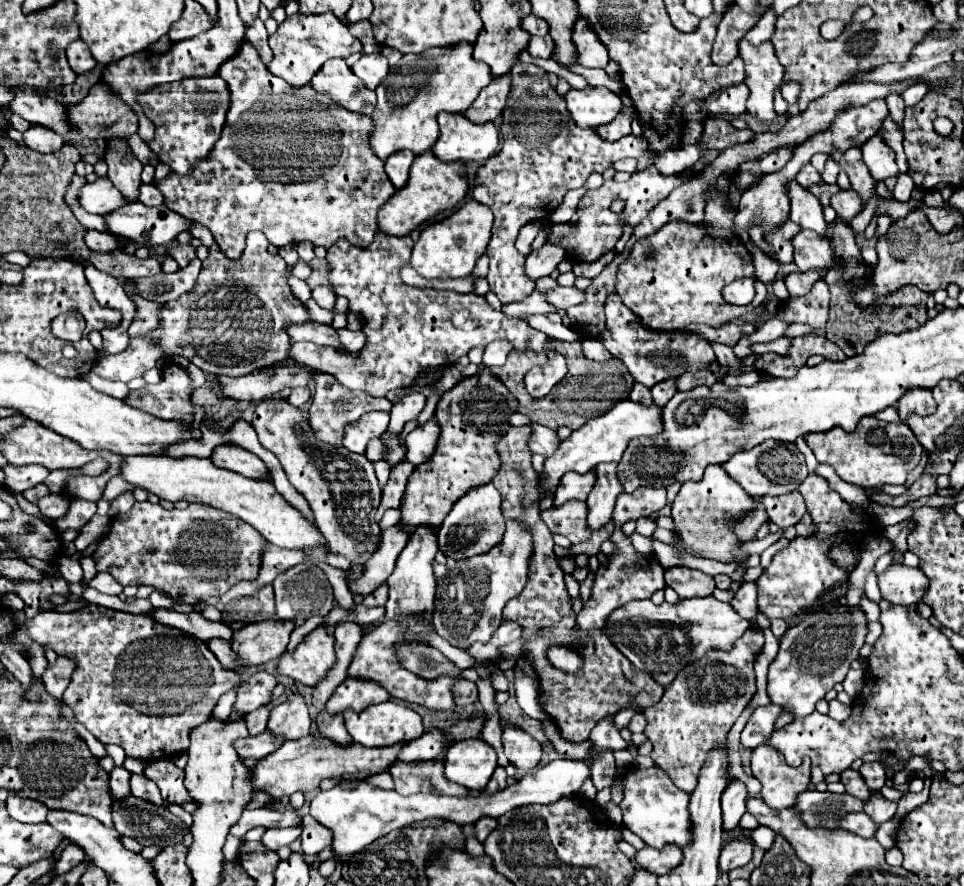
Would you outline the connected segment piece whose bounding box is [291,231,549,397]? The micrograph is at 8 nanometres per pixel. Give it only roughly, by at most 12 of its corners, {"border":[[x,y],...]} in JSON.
{"border":[[411,237],[337,241],[329,283],[363,315],[361,353],[293,361],[385,397],[477,345],[549,337],[481,295],[401,281]]}

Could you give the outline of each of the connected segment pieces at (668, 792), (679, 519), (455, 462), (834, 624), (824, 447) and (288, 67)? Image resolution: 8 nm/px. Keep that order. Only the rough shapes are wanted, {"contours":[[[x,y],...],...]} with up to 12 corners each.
{"contours":[[[623,771],[623,825],[649,847],[693,843],[689,793]],[[723,467],[671,505],[679,557],[745,563],[733,521],[755,501]],[[469,377],[435,411],[437,451],[415,467],[399,525],[437,533],[489,483],[495,441],[517,407]],[[861,607],[787,629],[767,693],[795,717],[841,683],[865,645]],[[903,423],[805,435],[817,461],[865,489],[903,485],[923,447]],[[331,13],[287,17],[269,71],[305,87],[331,57],[363,51]]]}

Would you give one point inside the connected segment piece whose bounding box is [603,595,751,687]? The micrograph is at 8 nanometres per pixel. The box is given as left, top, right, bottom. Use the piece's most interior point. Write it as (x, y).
(661, 639)

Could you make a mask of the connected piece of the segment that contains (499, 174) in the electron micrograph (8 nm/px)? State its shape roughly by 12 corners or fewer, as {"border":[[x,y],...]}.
{"border":[[519,61],[501,151],[473,199],[495,215],[489,289],[523,301],[535,281],[519,229],[645,137],[605,141],[569,117],[541,67]]}

